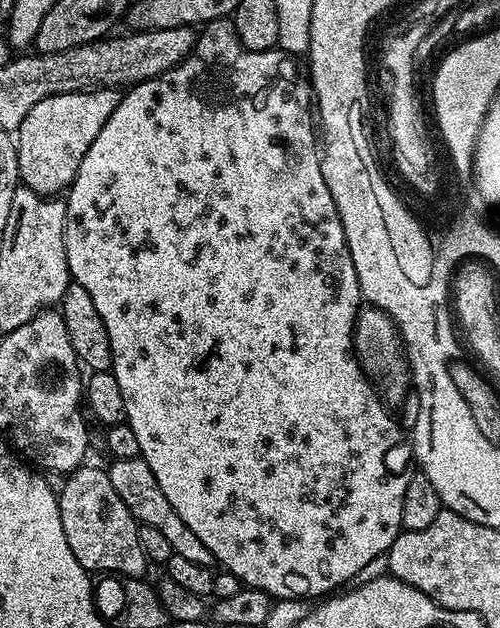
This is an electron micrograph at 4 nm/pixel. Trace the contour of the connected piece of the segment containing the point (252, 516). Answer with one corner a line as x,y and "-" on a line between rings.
220,17
214,21
204,22
197,33
197,41
193,50
174,69
169,69
149,81
140,81
132,86
129,93
118,100
115,111
107,123
103,123
103,131
95,135
95,143
87,147
87,155
83,155
83,163
79,163
79,171
72,185
67,190
65,201
65,246
67,247
67,267
69,276
76,284
82,285
95,302
95,311
99,311
103,319
103,327
107,327
107,339
111,339
111,355
113,368
111,372
119,379
119,387
123,391
123,404
126,405
125,421
135,431
135,439
139,439
140,457
151,467
151,475
155,475
155,483
159,483
159,491
167,495
167,503
175,507
179,519
199,535
203,547
211,551
214,562
224,572
234,573
242,586
250,589
262,589
274,599
278,598
320,598
332,594
342,587
348,586
356,578
357,573
371,559
380,553
388,554
391,543
403,532
401,516
403,515
403,491
409,482
408,476
396,477
389,473
385,466
385,456
397,445
401,437
401,429
393,422
394,415
379,396
372,380
366,376
354,353
353,332
357,325
358,310
362,308
363,298
359,279
355,275
355,263
349,254
347,239
343,231
343,223
339,219
339,211
335,207
335,199
331,199
331,191
327,191
327,183
323,179
319,141
315,136
315,113
311,108
311,89
306,78
301,78
292,56
281,52
280,48
267,51
247,51
239,43
239,35
235,31
229,17

